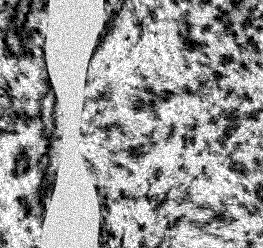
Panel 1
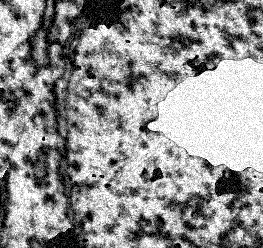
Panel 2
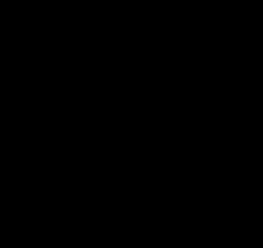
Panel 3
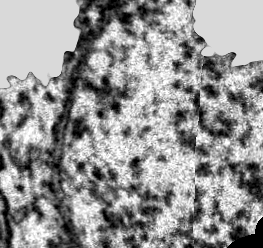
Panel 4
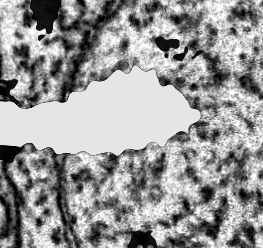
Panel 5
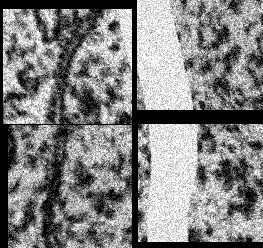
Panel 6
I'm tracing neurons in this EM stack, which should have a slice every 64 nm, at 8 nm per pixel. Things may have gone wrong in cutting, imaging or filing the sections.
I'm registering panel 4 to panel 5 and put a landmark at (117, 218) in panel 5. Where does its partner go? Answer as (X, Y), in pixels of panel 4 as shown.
(130, 231)

